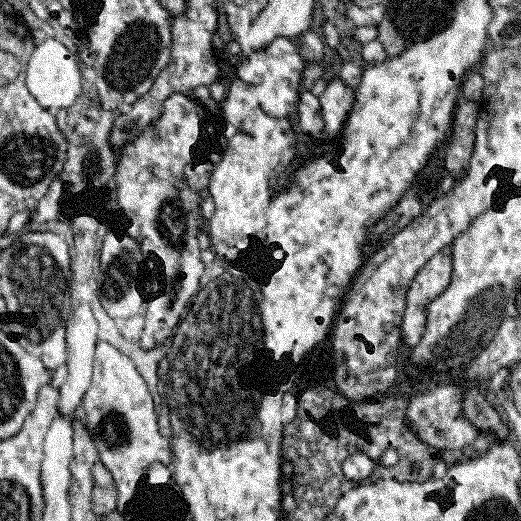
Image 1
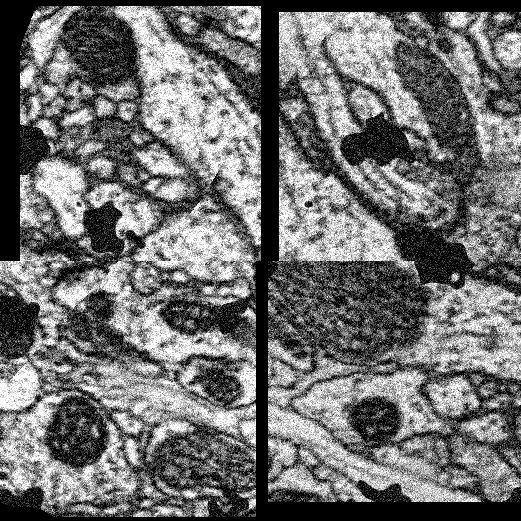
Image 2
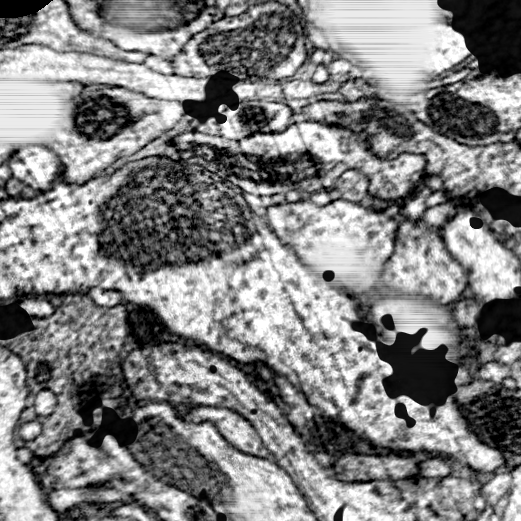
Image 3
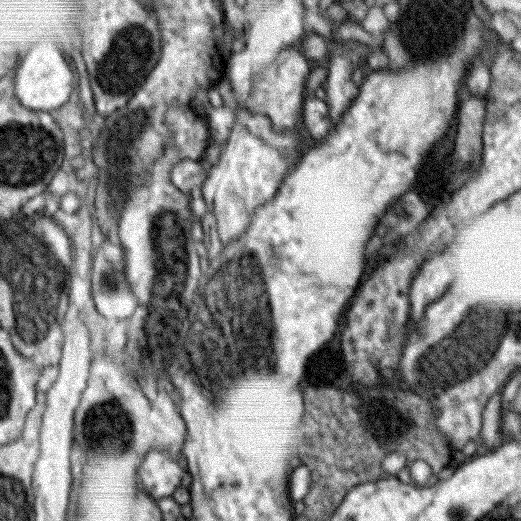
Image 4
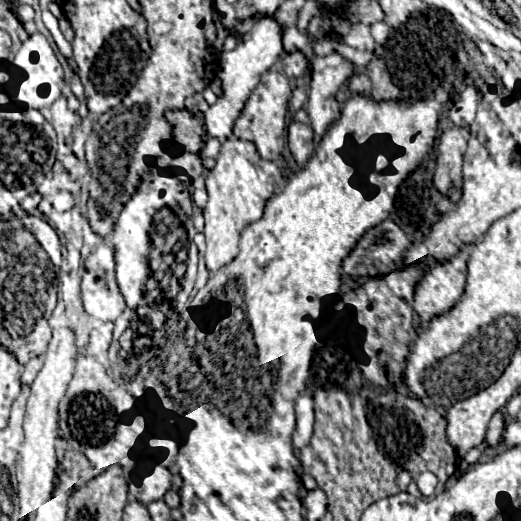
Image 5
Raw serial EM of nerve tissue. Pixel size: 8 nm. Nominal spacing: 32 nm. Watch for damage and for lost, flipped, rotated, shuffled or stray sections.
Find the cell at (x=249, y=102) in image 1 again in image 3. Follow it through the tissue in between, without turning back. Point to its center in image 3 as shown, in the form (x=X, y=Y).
(x=420, y=264)

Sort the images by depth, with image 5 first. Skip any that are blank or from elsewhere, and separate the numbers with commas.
5, 4, 3, 2, 1

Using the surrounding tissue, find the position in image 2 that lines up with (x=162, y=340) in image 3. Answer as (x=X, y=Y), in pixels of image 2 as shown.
(x=405, y=226)

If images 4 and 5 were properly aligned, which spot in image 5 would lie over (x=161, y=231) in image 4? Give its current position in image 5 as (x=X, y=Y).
(x=162, y=225)

